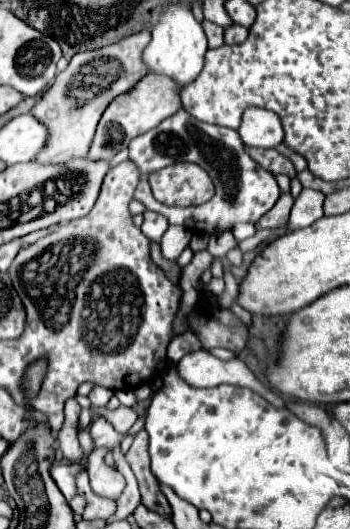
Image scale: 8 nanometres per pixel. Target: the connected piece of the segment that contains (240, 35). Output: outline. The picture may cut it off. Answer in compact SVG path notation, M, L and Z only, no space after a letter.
M231 24L229 28L225 28L225 42L231 42L231 44L239 44L247 38L249 30L245 26L239 26L239 24Z

